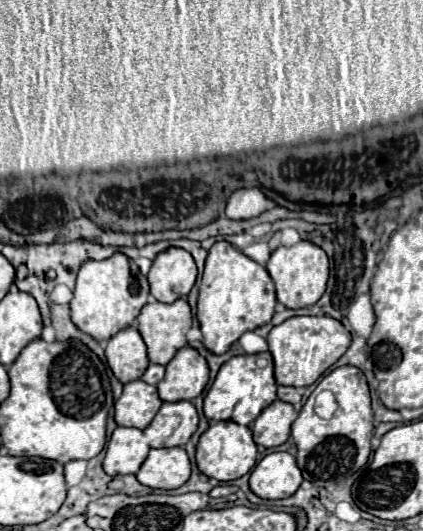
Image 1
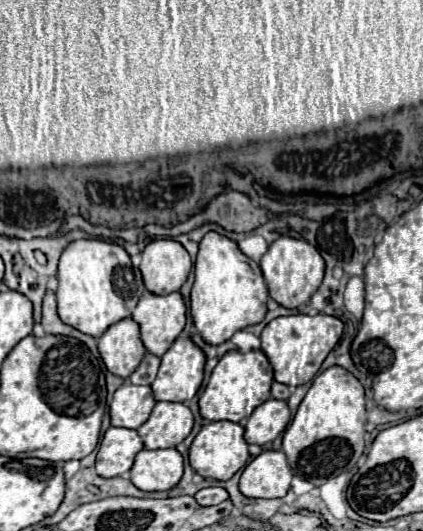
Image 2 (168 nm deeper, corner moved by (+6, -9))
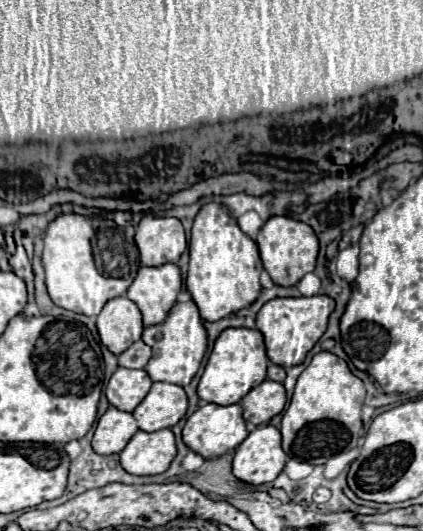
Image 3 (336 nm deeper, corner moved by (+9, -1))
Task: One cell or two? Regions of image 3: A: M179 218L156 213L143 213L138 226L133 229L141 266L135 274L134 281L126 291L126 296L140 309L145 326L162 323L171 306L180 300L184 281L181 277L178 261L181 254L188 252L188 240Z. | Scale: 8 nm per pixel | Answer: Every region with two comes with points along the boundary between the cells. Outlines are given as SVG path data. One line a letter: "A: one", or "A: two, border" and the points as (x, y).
A: two, border (176, 263), (166, 261), (159, 265), (141, 265)

